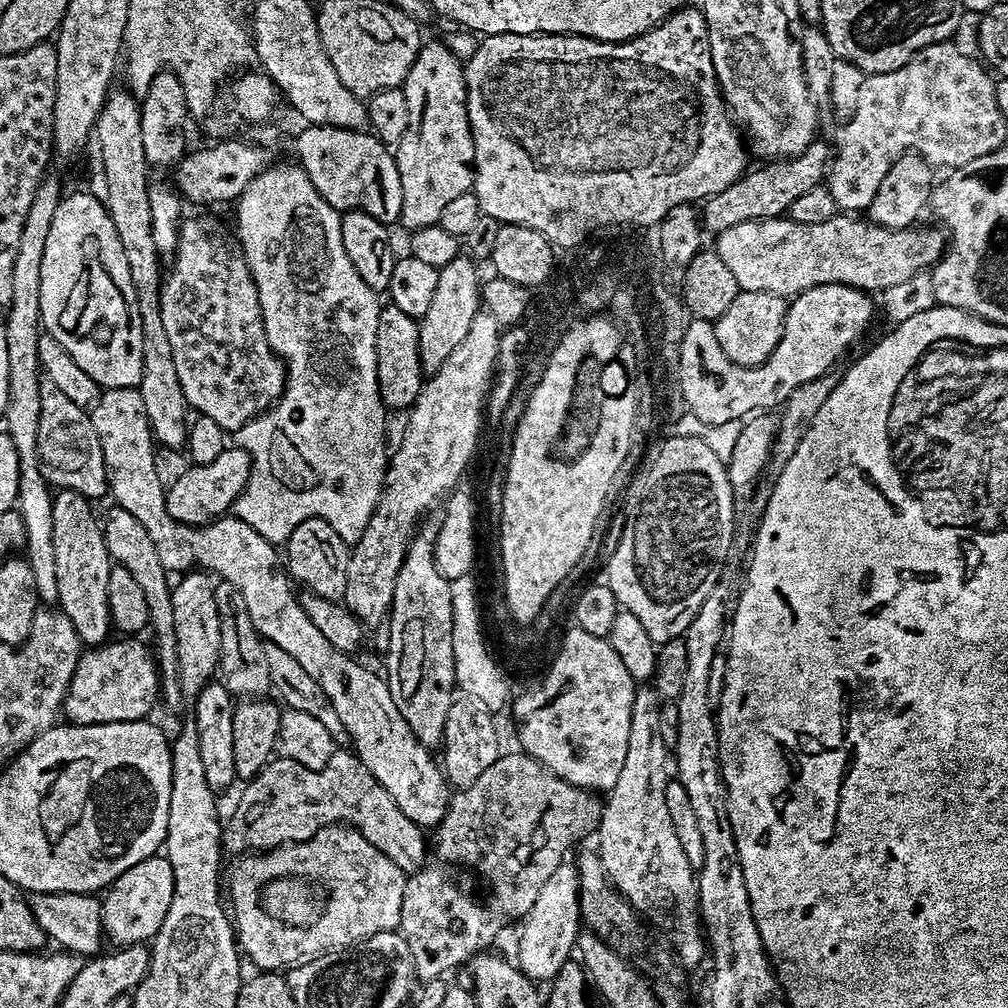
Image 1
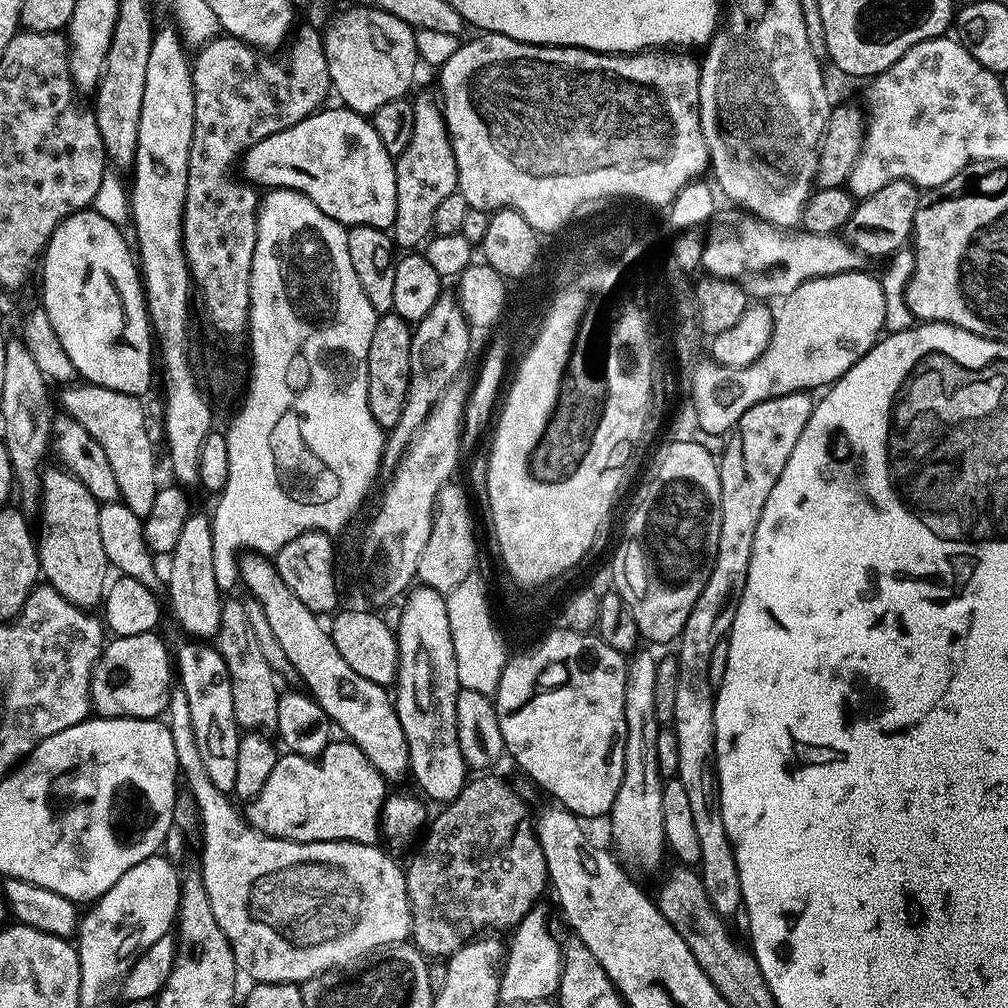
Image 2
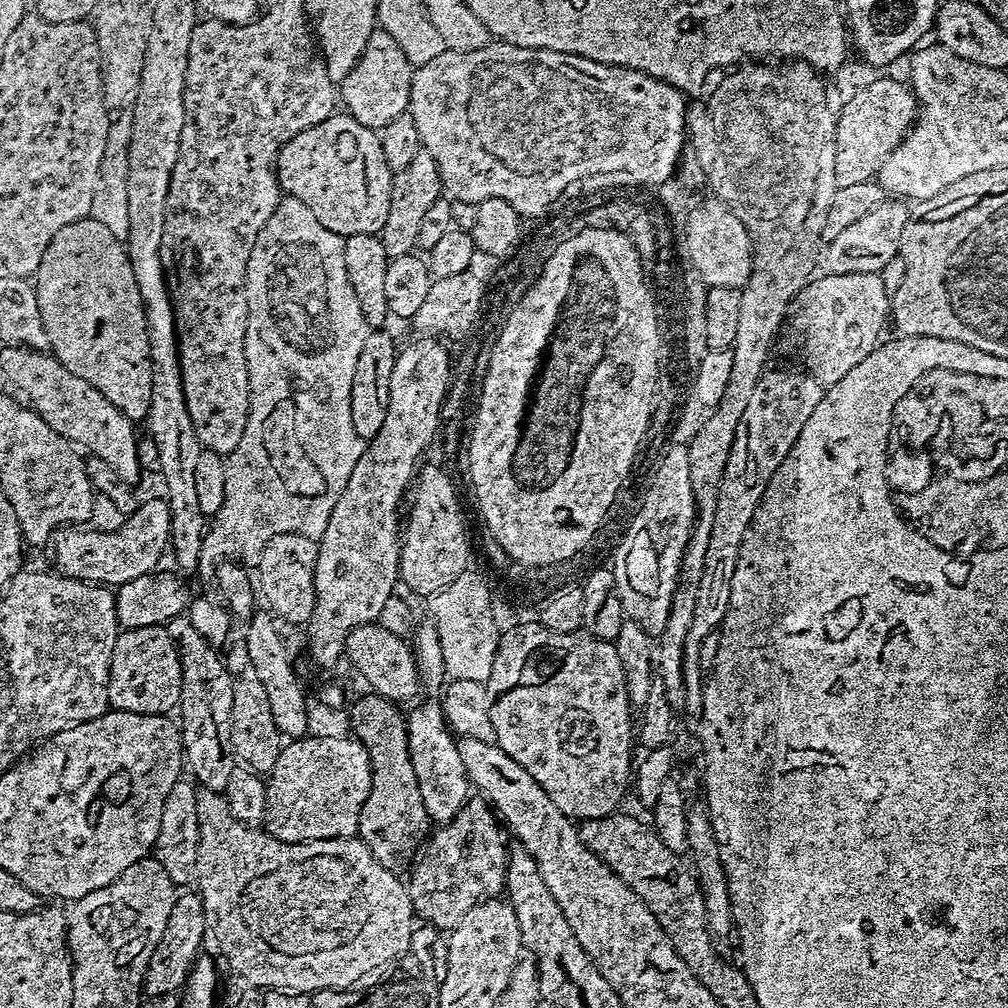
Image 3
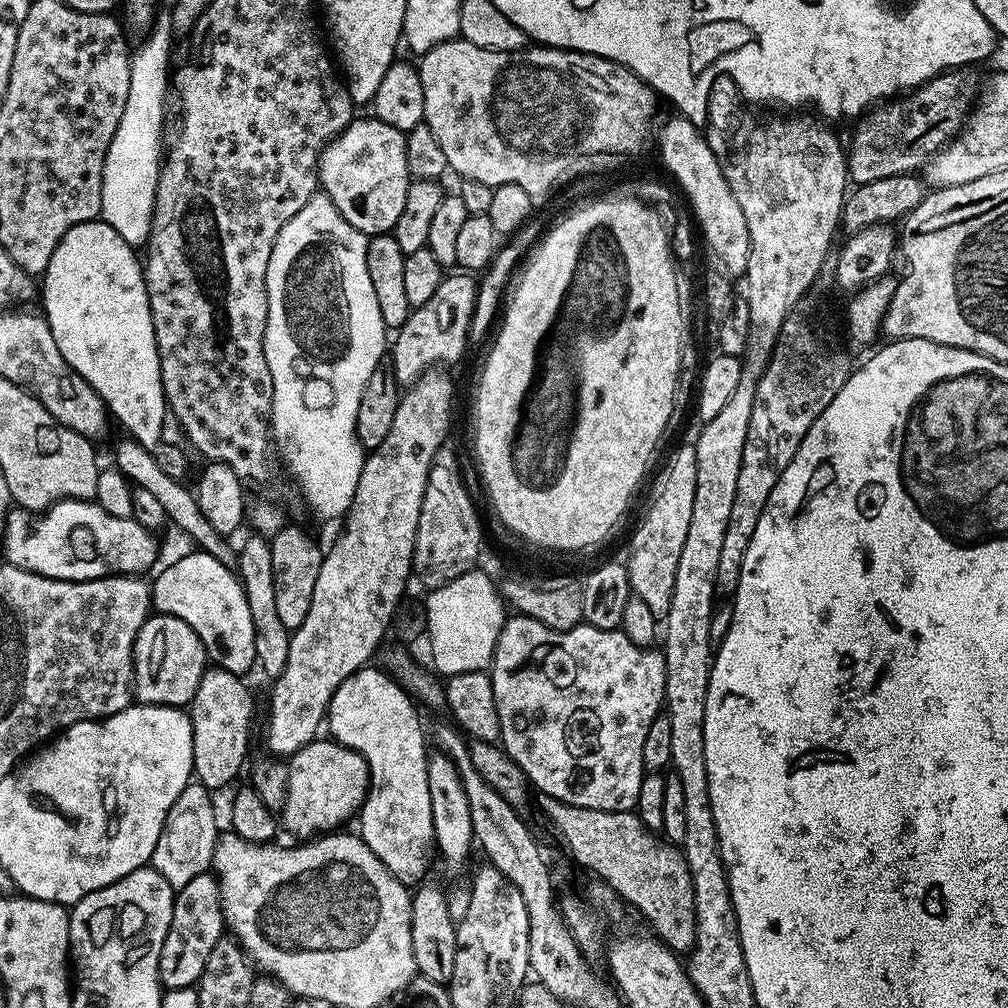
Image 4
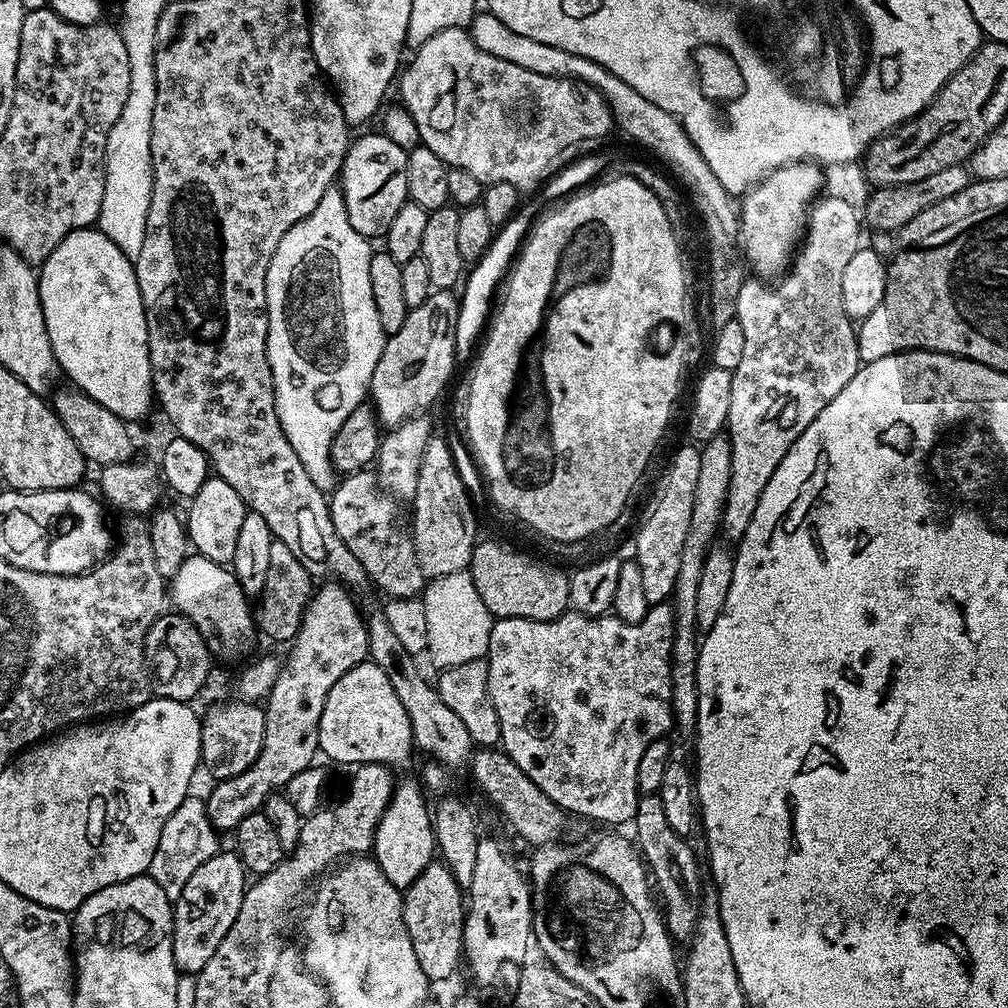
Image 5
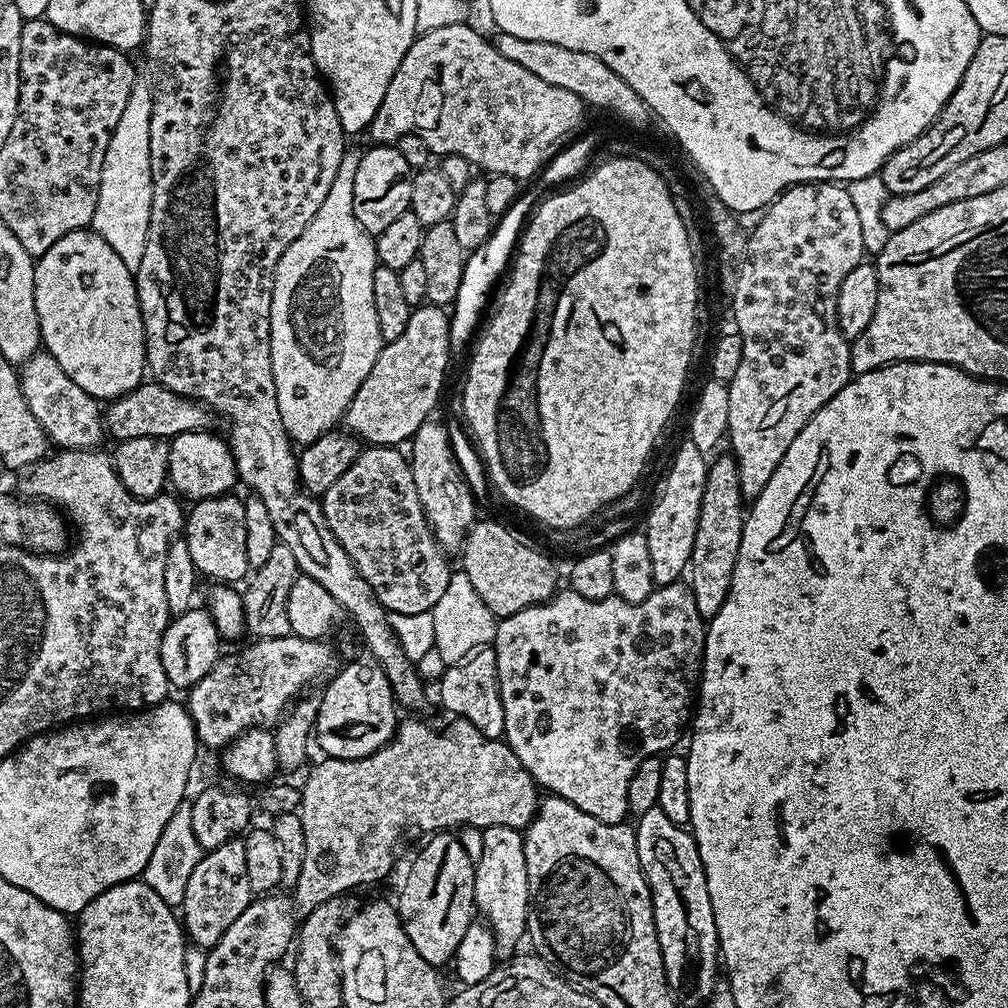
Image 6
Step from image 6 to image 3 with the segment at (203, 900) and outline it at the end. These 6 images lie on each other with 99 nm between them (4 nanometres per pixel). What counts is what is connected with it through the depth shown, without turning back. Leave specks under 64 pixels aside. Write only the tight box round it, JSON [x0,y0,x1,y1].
[143,890,210,996]

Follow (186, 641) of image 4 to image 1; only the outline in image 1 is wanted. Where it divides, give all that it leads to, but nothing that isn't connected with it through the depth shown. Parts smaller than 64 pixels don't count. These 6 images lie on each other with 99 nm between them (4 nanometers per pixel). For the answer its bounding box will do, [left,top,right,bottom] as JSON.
[62,638,158,724]

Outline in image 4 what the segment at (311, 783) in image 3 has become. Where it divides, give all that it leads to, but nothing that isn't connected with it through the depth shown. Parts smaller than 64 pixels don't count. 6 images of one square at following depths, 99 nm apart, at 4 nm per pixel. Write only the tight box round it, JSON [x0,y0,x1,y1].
[282,738,369,838]

